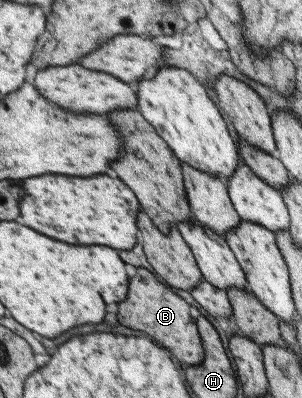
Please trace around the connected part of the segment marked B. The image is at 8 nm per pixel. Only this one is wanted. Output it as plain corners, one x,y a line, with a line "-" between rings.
138,268
136,276
130,282
130,298
120,302
120,322
128,328
148,332
158,342
164,344
176,358
188,364
198,364
204,358
202,339
196,332
194,320
188,314
190,306
184,298
180,298
176,292
172,292
166,284
162,284
150,270

